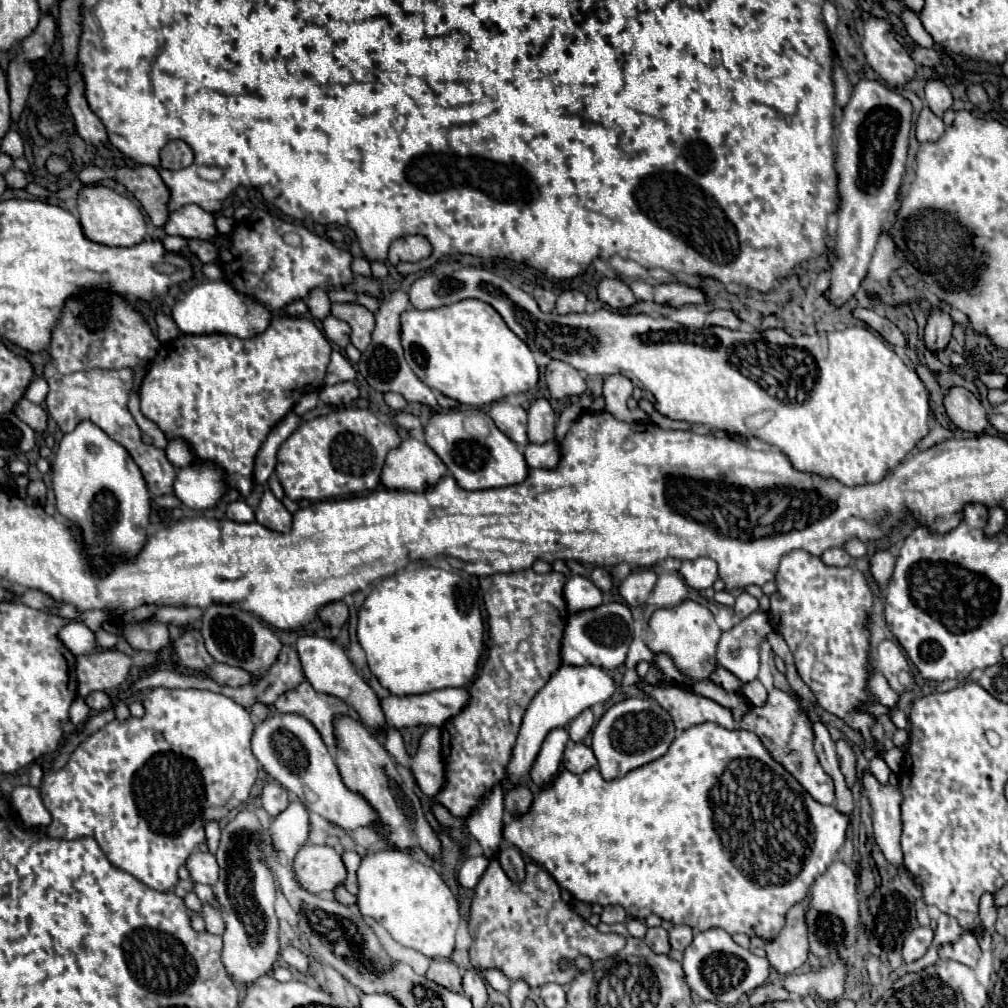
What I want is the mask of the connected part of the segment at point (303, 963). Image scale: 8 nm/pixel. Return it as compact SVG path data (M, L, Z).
M295 946L283 948L281 954L283 954L283 960L285 960L289 966L293 966L295 970L299 970L299 972L309 972L311 960L309 960L301 950L297 950Z

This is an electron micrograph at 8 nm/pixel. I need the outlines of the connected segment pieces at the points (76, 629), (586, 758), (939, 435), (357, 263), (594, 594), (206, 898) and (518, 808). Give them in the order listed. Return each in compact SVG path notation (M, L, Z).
M77 622L67 624L67 626L59 632L59 638L61 638L61 642L63 642L75 656L93 654L93 650L97 650L95 634L93 634L85 624L77 624Z
M567 742L565 746L565 768L573 774L583 774L589 768L597 768L597 758L593 754L591 748L587 748L585 744L575 744L575 742Z
M935 424L929 434L924 437L918 444L917 448L919 450L926 450L935 444L938 444L942 439L950 438L953 436L953 433L938 424Z
M362 257L354 258L352 262L352 271L354 274L361 274L366 277L372 277L370 262Z
M571 576L565 584L565 602L571 612L589 610L601 604L601 590L585 576Z
M195 884L195 894L199 896L199 900L201 900L203 904L217 906L217 900L215 900L215 894L213 894L213 888L211 888L211 886L205 886L205 884Z
M519 786L515 790L509 790L505 794L505 810L513 816L517 814L527 814L529 806L533 804L533 794L527 786Z

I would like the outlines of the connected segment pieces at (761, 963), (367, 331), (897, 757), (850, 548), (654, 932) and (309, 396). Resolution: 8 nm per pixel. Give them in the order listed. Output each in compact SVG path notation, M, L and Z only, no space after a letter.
M713 928L695 934L691 946L685 950L683 970L689 988L697 992L703 1000L719 1004L735 1004L743 994L765 984L771 966L765 958L759 958L751 950L735 944L725 930Z
M333 304L331 314L345 320L351 326L351 344L363 352L371 342L371 332L375 326L373 314L359 304Z
M894 747L891 750L886 750L882 757L893 773L901 772L904 753L900 749Z
M851 538L849 542L845 542L845 550L853 556L853 558L861 558L867 554L867 548L865 544L859 540L859 538Z
M649 928L647 936L645 936L647 946L655 952L655 954L669 954L671 946L669 946L669 934L665 928Z
M308 392L301 396L299 402L294 407L294 412L297 415L315 408L319 402L319 396L317 392Z

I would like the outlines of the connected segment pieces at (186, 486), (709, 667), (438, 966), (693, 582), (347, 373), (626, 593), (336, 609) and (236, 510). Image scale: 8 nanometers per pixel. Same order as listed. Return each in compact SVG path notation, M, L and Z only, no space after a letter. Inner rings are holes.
M191 464L175 478L175 496L191 510L213 508L227 492L223 472L215 464Z
M685 600L673 608L655 610L649 620L649 630L653 636L647 642L649 650L653 650L653 654L669 654L673 658L673 664L677 666L677 670L681 670L681 674L685 674L687 678L705 680L717 668L715 650L717 650L721 630L717 626L713 614L705 606L701 606L693 600Z
M433 960L429 970L427 970L427 978L437 982L439 986L451 990L451 992L461 992L461 972L457 968L457 964L453 964L451 960Z
M697 558L697 560L685 560L681 562L681 576L685 582L695 588L695 590L705 590L711 588L713 582L719 578L717 576L717 562L711 558Z
M333 350L331 362L329 362L327 374L325 374L325 384L337 384L337 382L345 382L345 380L355 380L355 376L357 376L357 372L351 366L351 362L339 350Z
M651 568L631 572L619 586L619 594L625 598L629 606L643 606L655 588L657 574Z
M331 602L331 604L323 606L319 612L321 622L327 626L335 626L335 628L341 628L347 622L347 616L349 616L349 612L347 612L345 602Z
M235 500L226 508L226 516L229 520L235 522L253 522L255 520L255 512L253 508L243 502L243 500Z

